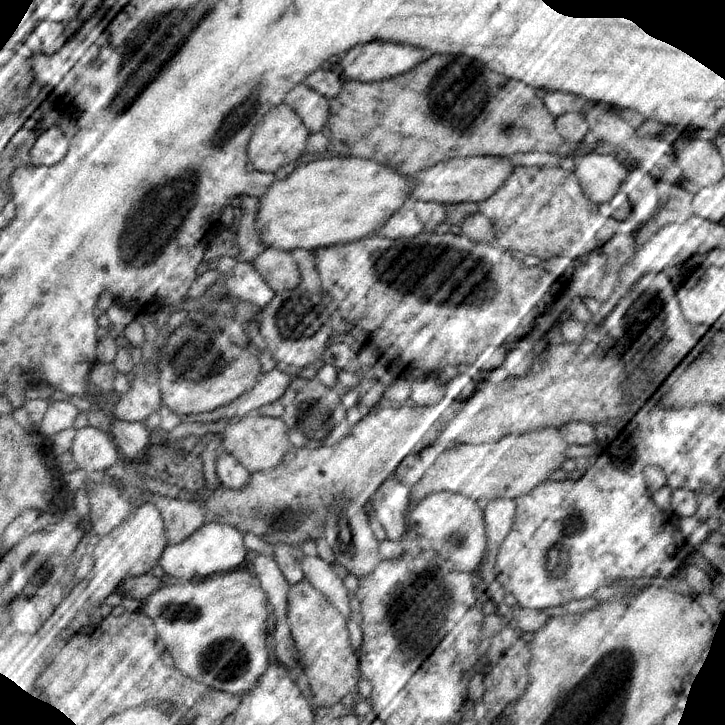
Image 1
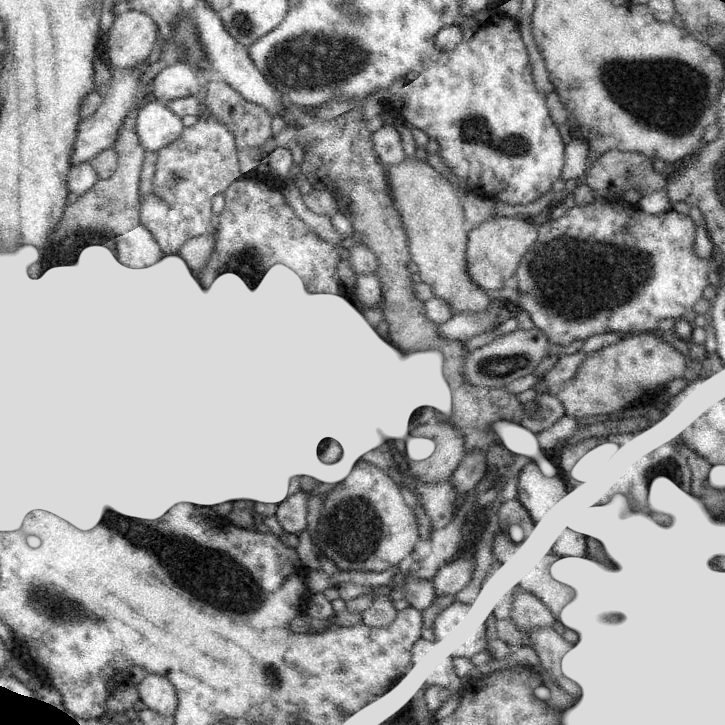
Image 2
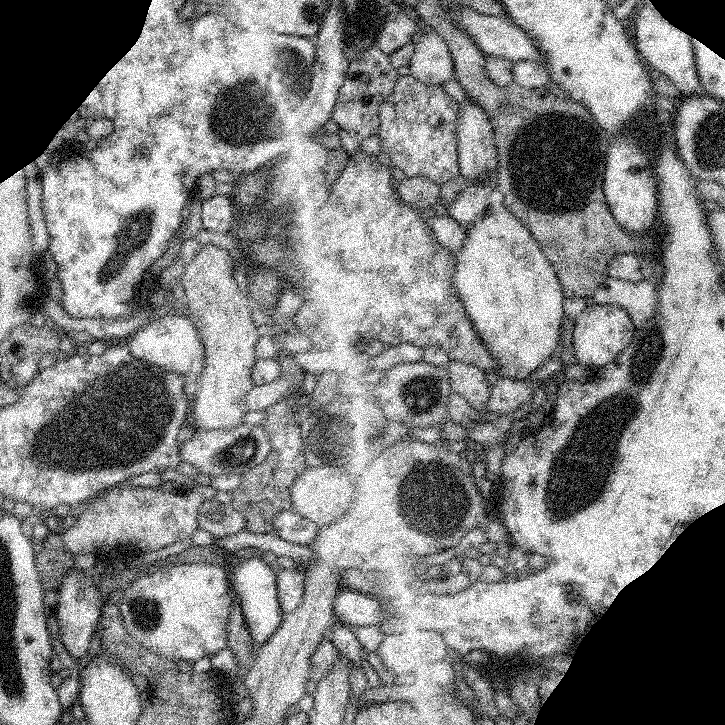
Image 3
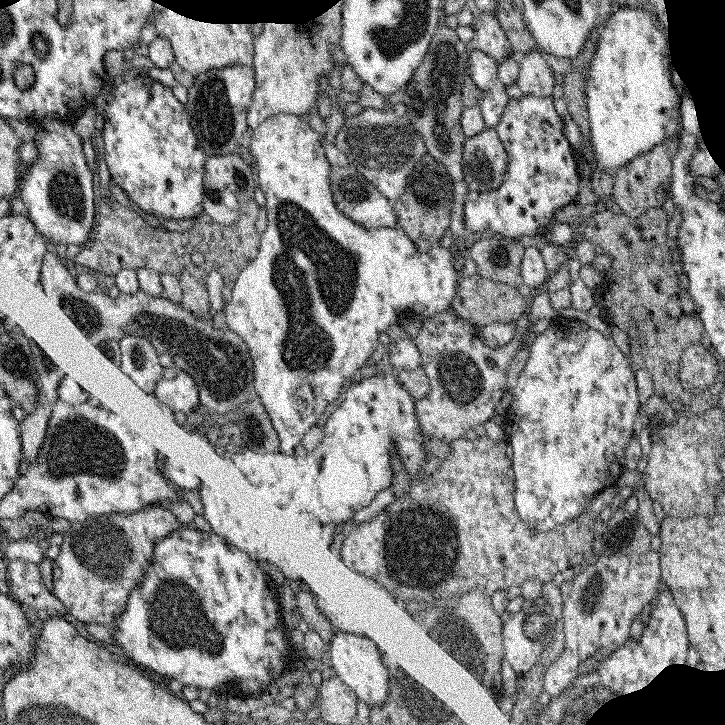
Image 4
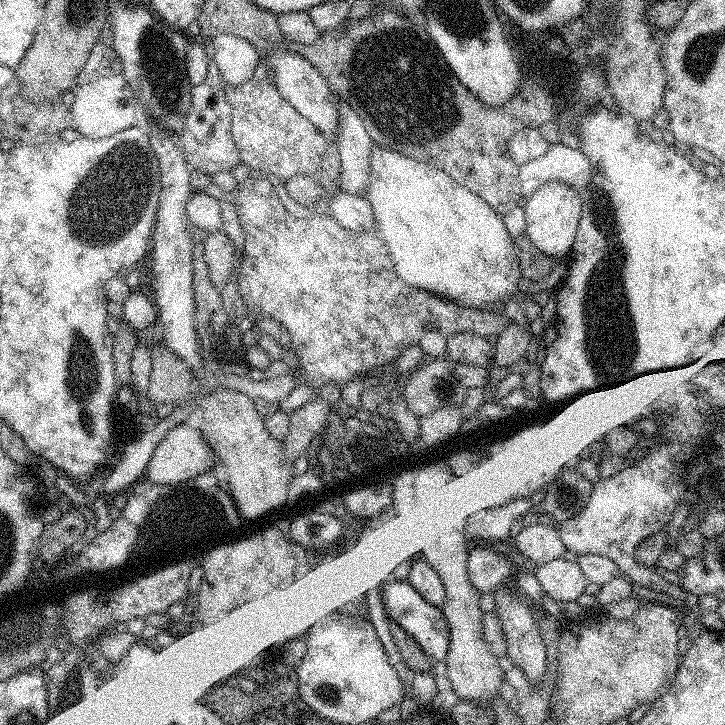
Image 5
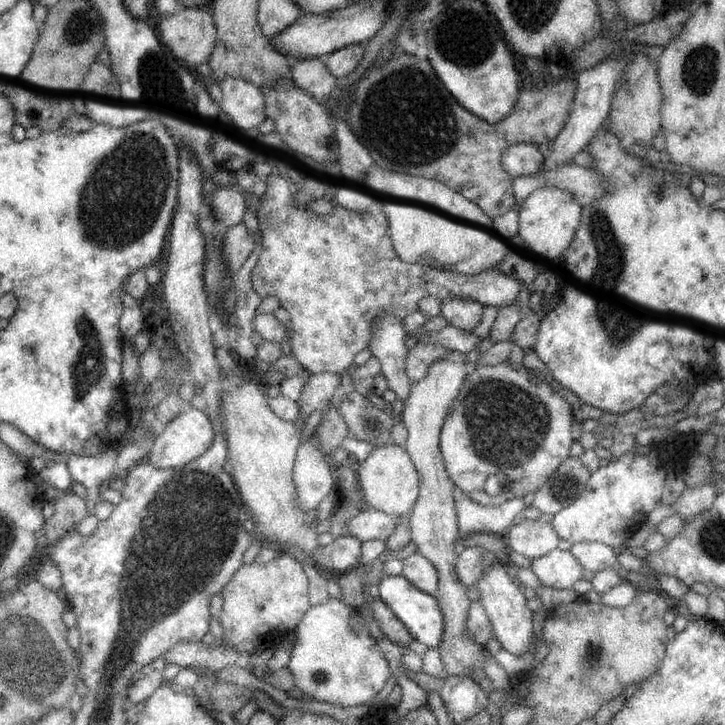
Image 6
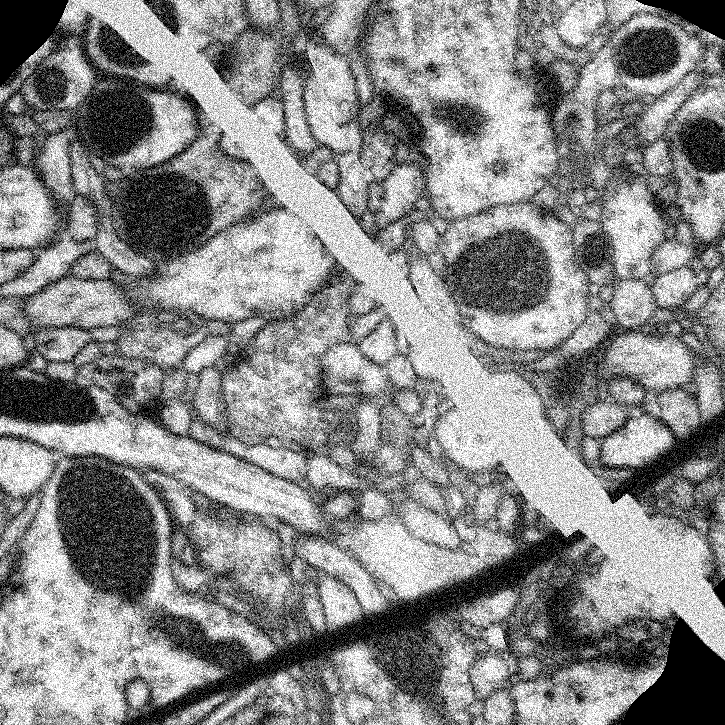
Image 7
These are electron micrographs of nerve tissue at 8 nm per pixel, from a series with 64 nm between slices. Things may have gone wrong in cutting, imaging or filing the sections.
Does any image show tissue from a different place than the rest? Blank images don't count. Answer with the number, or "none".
4

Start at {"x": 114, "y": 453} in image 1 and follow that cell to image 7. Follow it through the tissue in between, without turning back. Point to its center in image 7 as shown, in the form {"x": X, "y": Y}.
{"x": 671, "y": 290}

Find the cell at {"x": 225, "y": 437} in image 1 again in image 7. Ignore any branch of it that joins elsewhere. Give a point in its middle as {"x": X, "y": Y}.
{"x": 472, "y": 439}

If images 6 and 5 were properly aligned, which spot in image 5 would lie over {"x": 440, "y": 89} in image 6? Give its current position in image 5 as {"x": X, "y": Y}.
{"x": 435, "y": 59}

